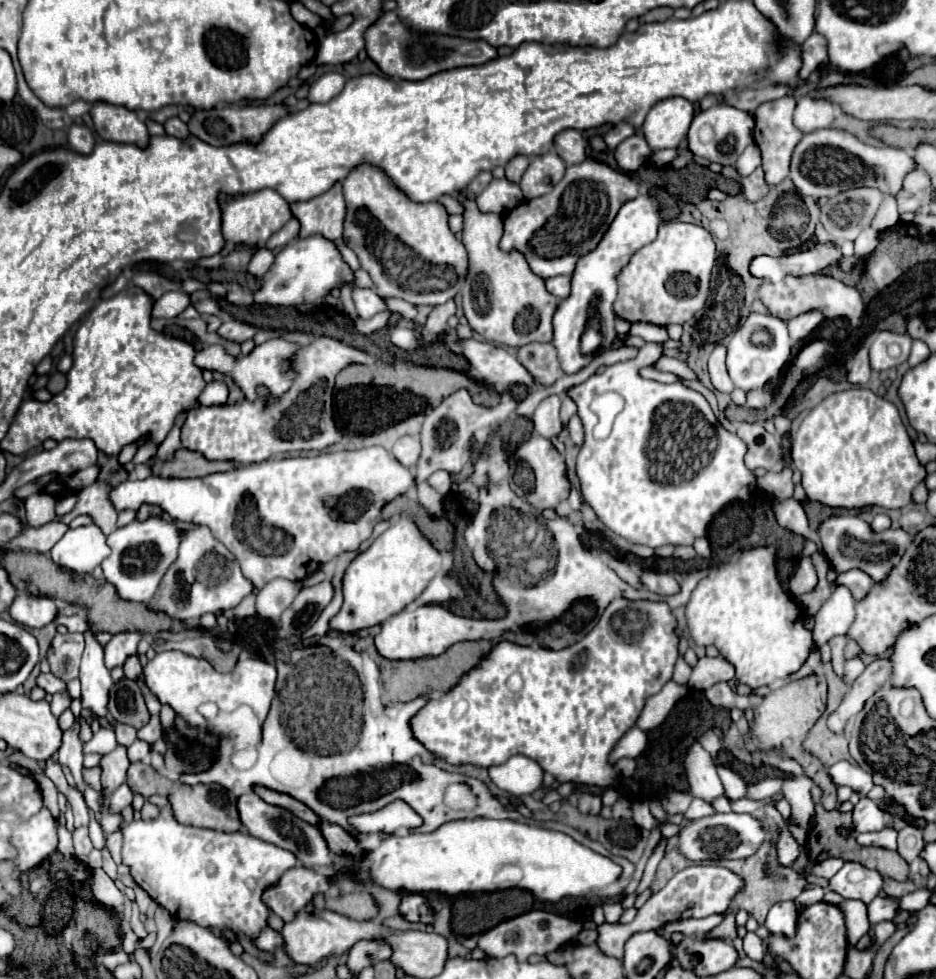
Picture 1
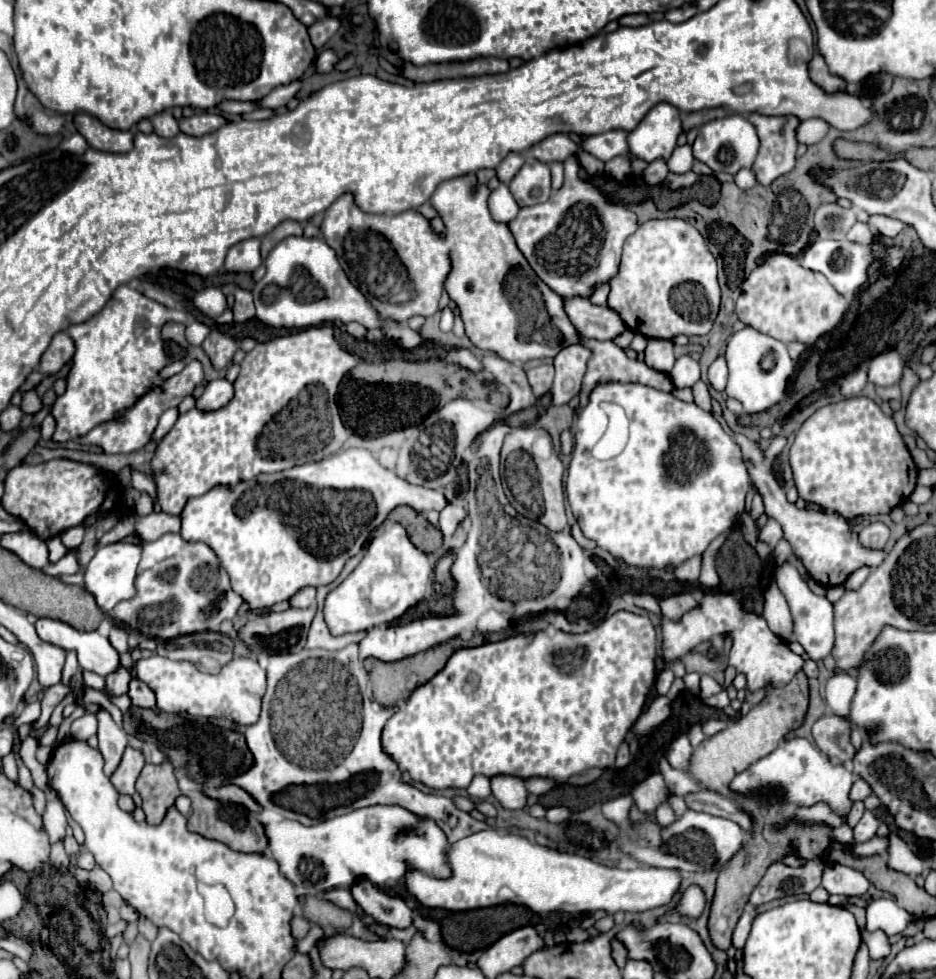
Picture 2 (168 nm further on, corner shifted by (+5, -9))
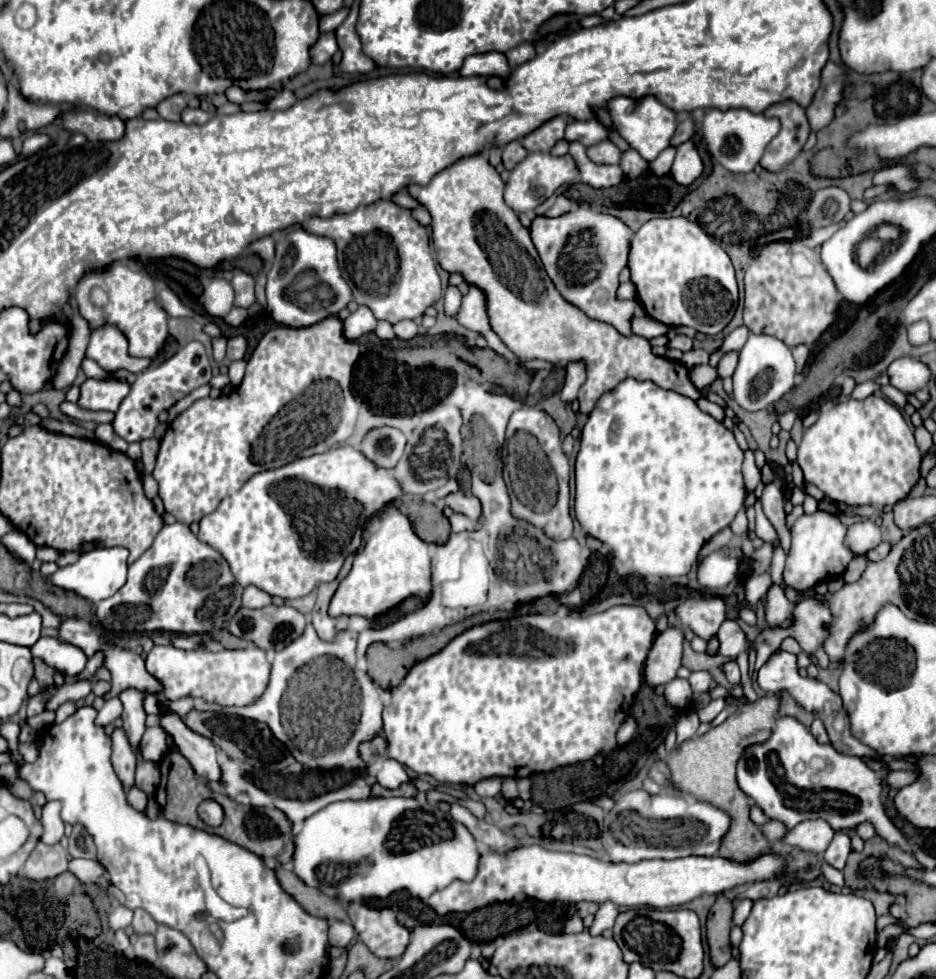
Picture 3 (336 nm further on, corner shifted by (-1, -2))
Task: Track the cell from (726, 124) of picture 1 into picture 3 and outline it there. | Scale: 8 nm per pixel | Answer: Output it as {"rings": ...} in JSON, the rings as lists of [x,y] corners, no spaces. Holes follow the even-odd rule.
{"rings":[[[709,109],[703,117],[703,139],[707,143],[713,159],[733,173],[749,173],[759,163],[767,143],[779,133],[781,123],[775,117],[765,117],[763,113],[751,113],[747,109]]]}

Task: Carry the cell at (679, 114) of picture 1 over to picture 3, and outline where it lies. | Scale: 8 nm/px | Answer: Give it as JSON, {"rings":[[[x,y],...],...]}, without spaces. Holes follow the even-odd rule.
{"rings":[[[613,97],[607,103],[607,111],[615,123],[615,129],[619,131],[619,135],[645,159],[645,161],[653,161],[657,159],[657,155],[669,147],[669,139],[675,133],[677,127],[677,119],[675,113],[665,107],[663,103],[659,103],[655,97],[643,97],[637,101],[637,105],[631,111],[625,111],[625,97]]]}

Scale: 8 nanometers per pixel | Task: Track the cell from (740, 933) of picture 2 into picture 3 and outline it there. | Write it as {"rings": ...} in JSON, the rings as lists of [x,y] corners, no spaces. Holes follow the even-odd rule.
{"rings":[[[743,899],[737,907],[735,907],[735,911],[733,911],[733,923],[735,925],[743,925],[743,921],[749,917],[749,913],[751,913],[751,907],[753,907],[753,901],[751,899]]]}

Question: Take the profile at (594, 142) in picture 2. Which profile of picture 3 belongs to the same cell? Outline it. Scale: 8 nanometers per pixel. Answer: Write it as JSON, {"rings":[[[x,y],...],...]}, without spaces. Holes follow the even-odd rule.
{"rings":[[[589,119],[589,121],[571,121],[567,125],[565,139],[569,143],[571,141],[579,141],[585,147],[589,147],[589,145],[595,145],[595,143],[607,139],[607,129],[601,123],[597,123],[595,119]]]}

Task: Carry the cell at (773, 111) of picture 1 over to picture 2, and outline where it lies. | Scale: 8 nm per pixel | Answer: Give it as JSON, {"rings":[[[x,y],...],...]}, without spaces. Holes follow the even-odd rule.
{"rings":[[[751,112],[747,120],[757,128],[757,136],[761,138],[761,150],[755,158],[753,170],[757,182],[769,186],[795,166],[795,128],[799,120],[795,116],[765,116],[757,112]]]}

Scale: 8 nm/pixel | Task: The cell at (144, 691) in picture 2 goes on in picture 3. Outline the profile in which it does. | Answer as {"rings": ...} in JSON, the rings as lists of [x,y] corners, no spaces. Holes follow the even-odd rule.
{"rings":[[[167,713],[161,719],[165,731],[175,739],[175,747],[185,755],[197,775],[209,775],[211,781],[219,781],[219,765],[217,765],[217,749],[209,739],[195,735],[177,713]]]}

